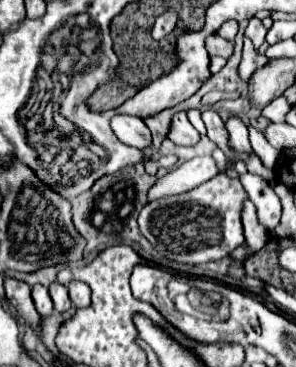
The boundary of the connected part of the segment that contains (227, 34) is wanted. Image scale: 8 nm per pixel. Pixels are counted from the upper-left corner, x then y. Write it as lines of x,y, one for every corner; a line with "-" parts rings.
226,20
224,24
222,24
222,28
218,30
218,34
222,36
222,38
226,38
226,40
234,40
234,36
236,36
236,32
238,32
238,22
236,20

